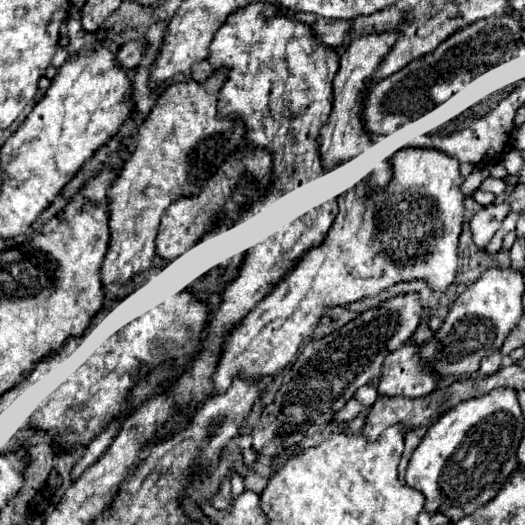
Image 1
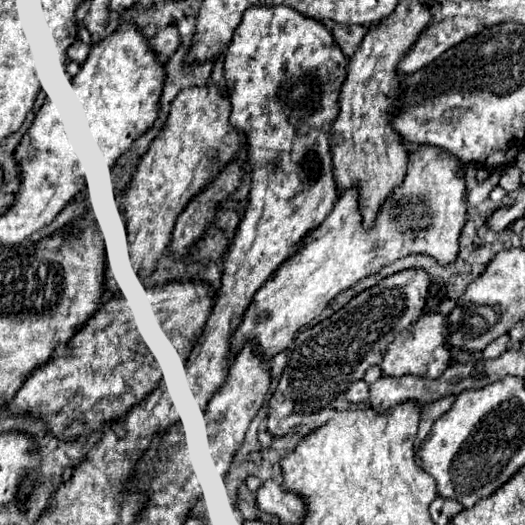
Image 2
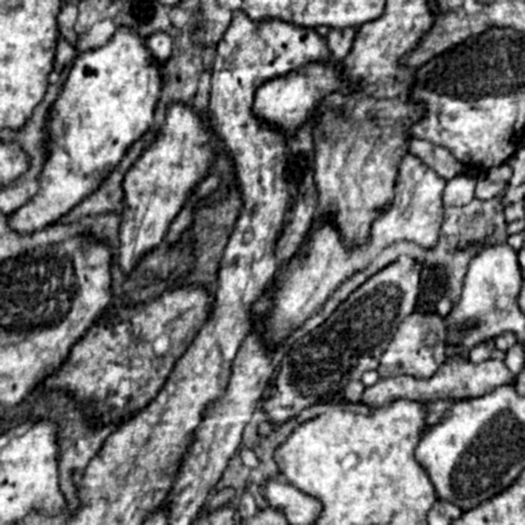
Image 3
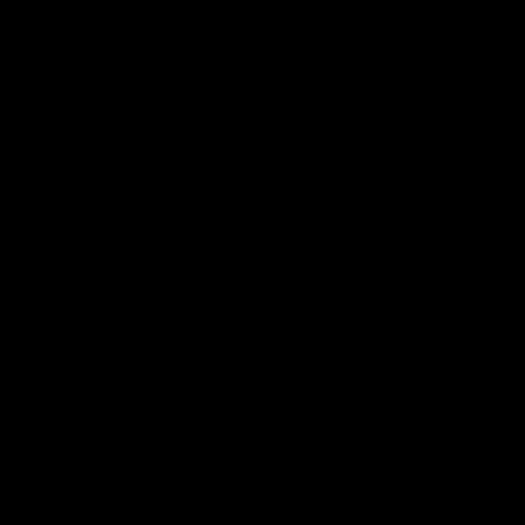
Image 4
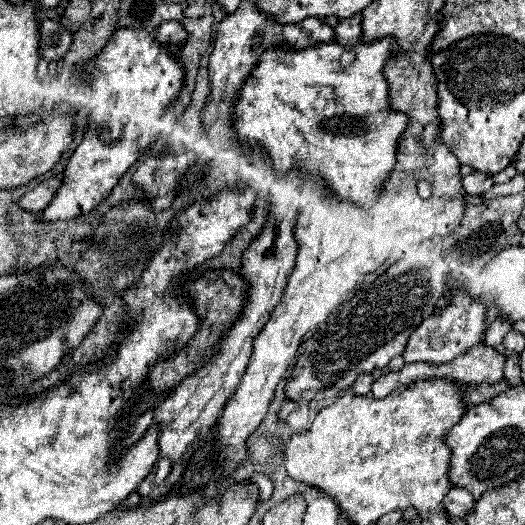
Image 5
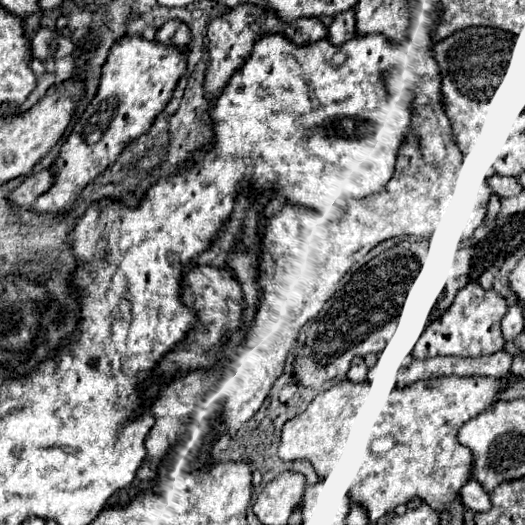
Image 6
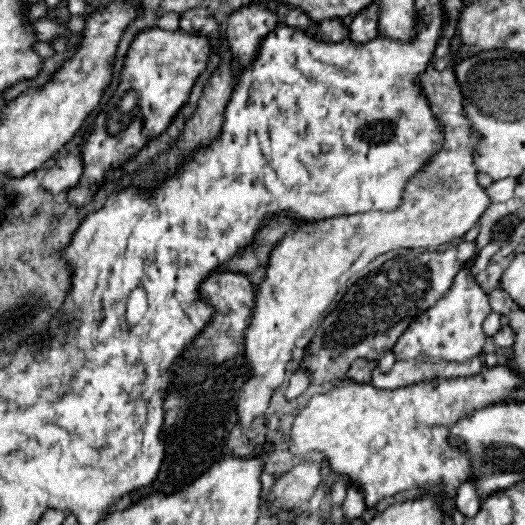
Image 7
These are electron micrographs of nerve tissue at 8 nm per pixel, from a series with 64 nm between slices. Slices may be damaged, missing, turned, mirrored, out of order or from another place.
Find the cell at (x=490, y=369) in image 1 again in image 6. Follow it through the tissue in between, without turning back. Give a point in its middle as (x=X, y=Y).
(x=512, y=326)

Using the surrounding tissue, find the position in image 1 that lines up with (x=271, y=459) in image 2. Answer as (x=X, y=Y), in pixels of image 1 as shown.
(x=259, y=468)

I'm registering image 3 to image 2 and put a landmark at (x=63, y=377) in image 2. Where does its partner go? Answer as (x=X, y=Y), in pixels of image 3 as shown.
(x=72, y=378)

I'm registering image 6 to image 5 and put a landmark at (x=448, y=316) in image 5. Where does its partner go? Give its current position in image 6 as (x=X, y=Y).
(x=458, y=315)

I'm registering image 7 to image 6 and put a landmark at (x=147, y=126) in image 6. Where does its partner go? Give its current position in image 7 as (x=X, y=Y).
(x=165, y=126)

